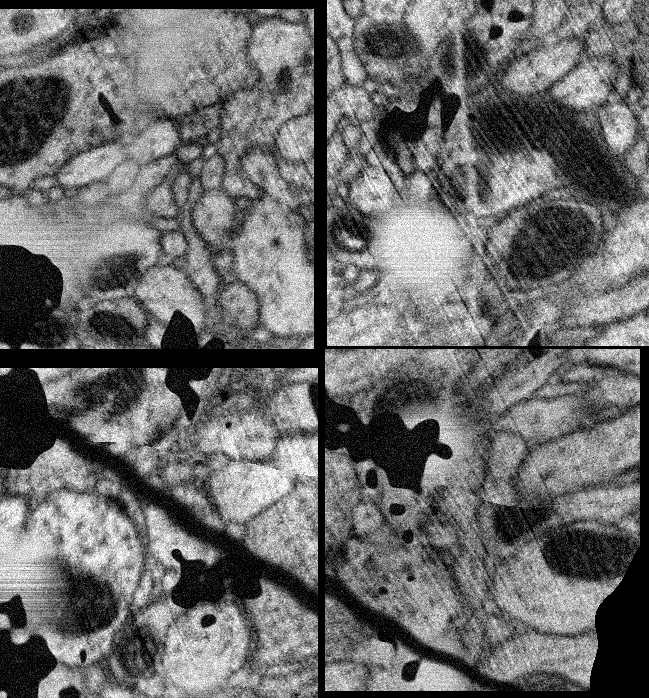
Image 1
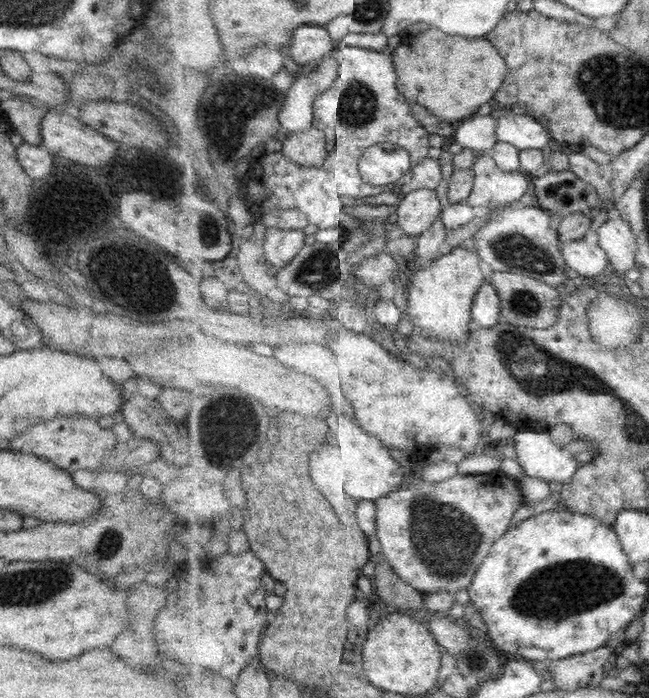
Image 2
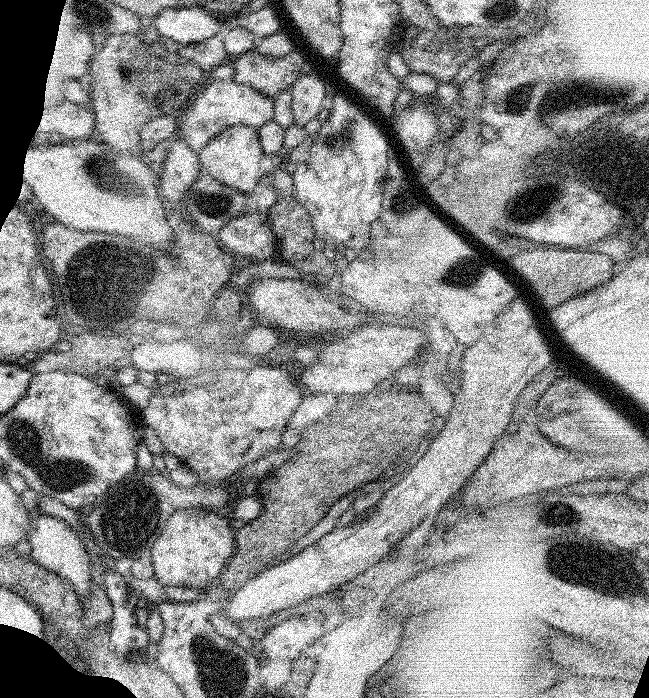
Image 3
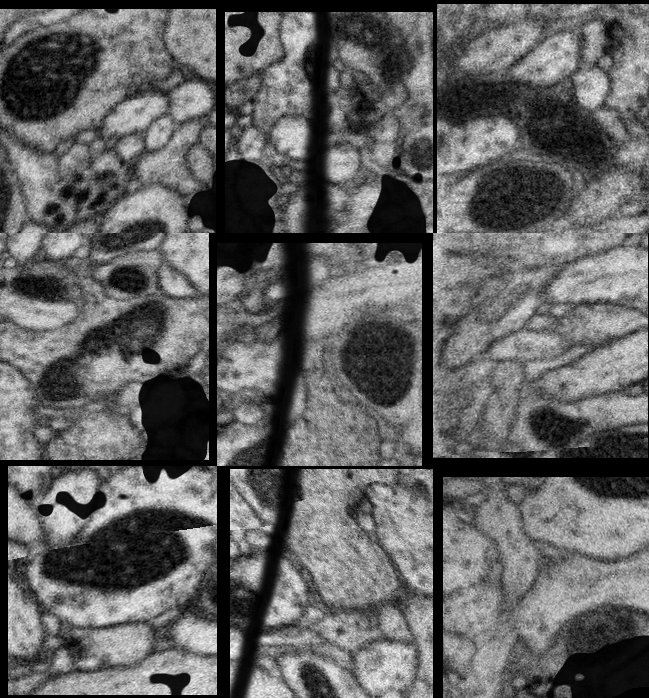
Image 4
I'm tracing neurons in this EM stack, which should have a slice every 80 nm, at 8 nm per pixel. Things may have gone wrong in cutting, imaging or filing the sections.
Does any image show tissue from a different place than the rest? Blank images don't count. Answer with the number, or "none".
none

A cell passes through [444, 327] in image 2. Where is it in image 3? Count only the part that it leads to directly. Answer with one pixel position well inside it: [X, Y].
[233, 156]

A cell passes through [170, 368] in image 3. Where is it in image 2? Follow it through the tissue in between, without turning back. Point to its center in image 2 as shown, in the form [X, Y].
[537, 458]

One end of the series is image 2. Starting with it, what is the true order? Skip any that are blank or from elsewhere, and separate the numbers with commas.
2, 4, 1, 3

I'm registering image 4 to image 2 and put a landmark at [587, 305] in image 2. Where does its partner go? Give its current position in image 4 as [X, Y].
[64, 285]

